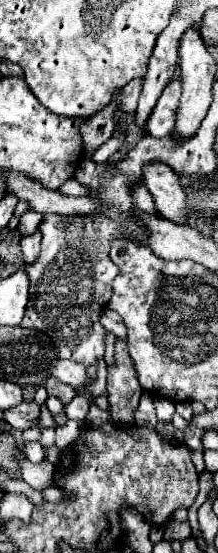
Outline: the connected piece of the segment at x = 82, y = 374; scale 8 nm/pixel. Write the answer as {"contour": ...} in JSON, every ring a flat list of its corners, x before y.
{"contour":[[56,361,50,369,48,369,48,375,56,377,58,381,62,383,68,383,72,385,74,389,80,389,84,385,84,379,86,379,86,367,84,365,78,365,74,361]]}

